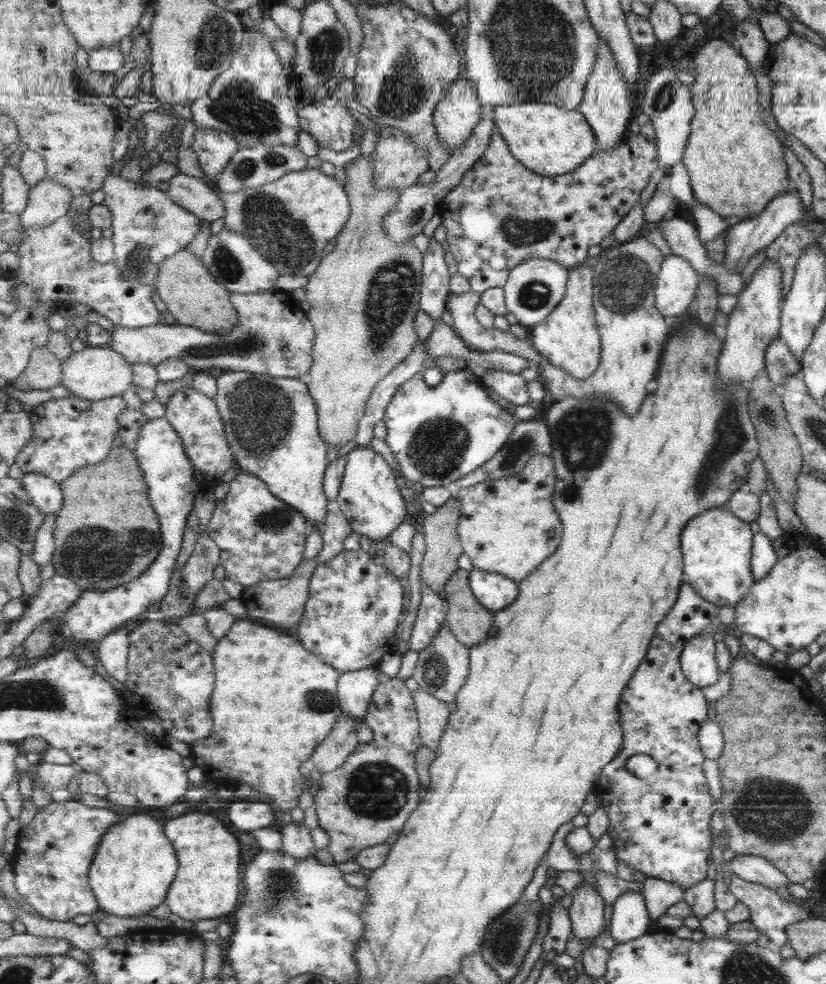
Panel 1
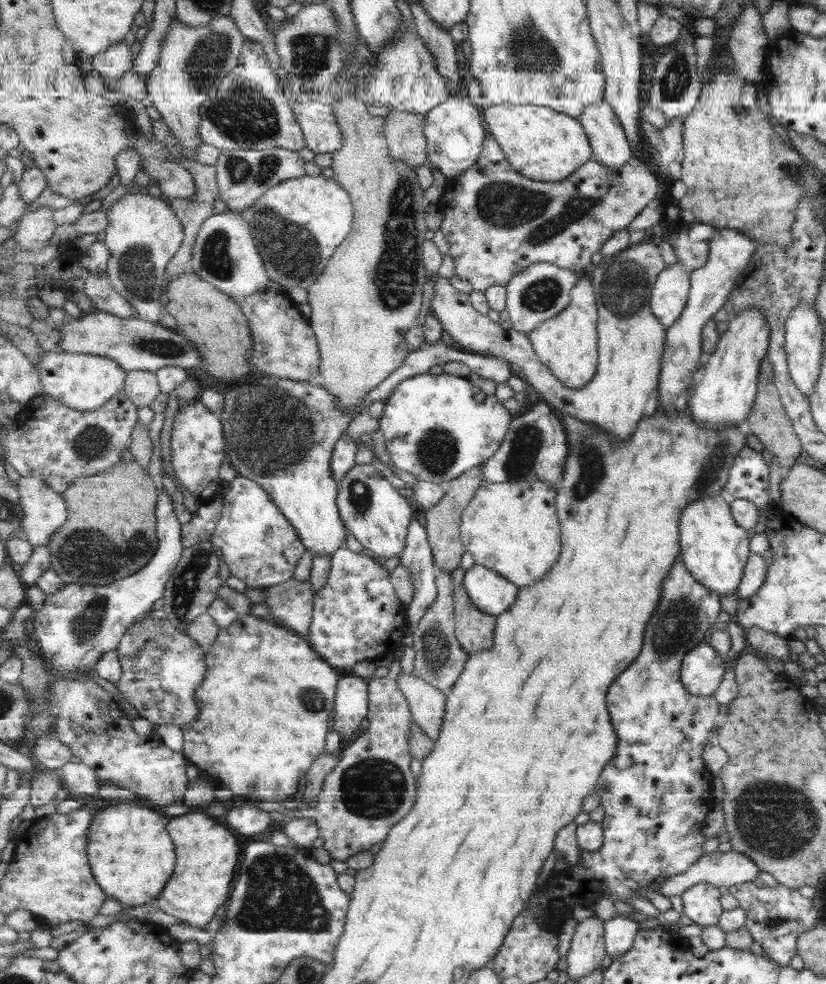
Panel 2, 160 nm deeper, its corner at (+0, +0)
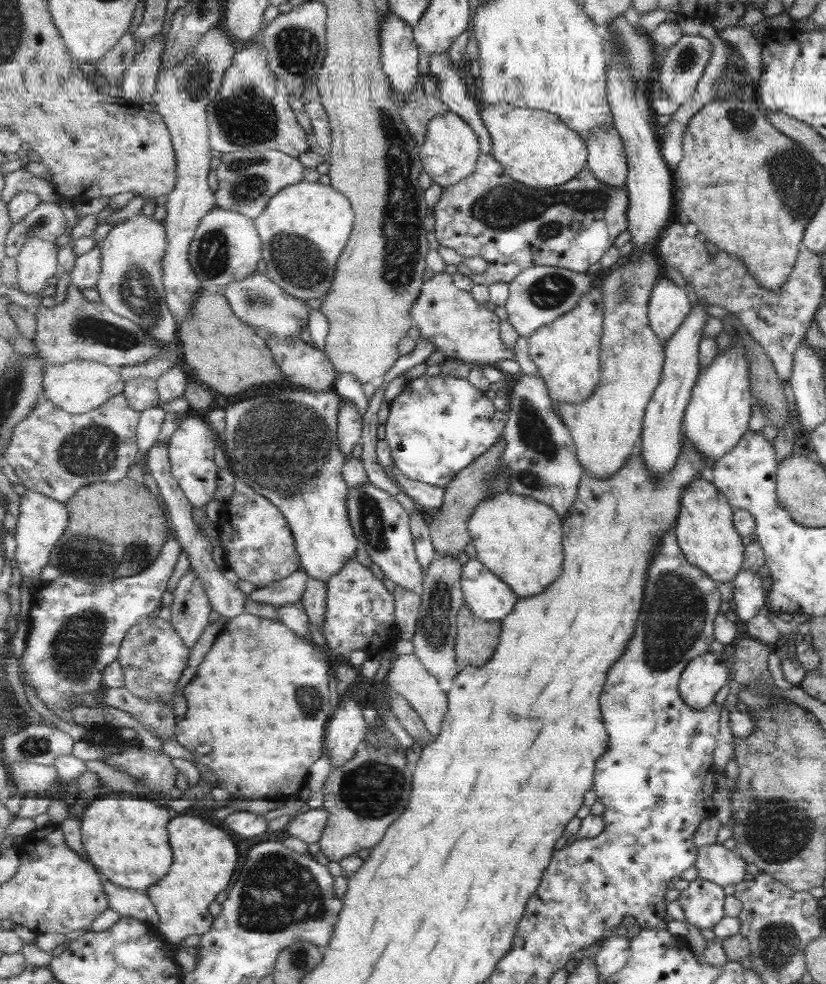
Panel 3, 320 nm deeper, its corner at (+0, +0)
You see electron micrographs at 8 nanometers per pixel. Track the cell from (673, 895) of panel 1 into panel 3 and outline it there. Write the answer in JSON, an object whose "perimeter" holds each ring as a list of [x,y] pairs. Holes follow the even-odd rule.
{"perimeter":[[[713,843],[702,845],[698,848],[698,859],[695,864],[697,870],[697,879],[716,882],[719,886],[735,886],[745,878],[746,860],[735,850],[727,849],[722,844]]]}

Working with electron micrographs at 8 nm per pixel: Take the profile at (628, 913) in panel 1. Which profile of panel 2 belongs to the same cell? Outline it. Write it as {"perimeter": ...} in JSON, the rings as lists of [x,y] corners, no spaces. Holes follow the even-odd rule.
{"perimeter":[[[633,912],[628,915],[616,914],[605,923],[605,940],[608,956],[611,960],[623,957],[633,948],[641,926],[631,919]]]}

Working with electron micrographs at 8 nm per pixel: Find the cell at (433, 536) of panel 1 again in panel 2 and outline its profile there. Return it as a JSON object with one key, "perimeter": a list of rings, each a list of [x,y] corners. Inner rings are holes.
{"perimeter":[[[479,465],[472,470],[468,470],[460,478],[449,481],[446,485],[448,488],[446,496],[439,501],[437,506],[429,509],[425,514],[426,529],[433,552],[433,560],[443,571],[453,572],[461,564],[461,558],[463,558],[463,554],[466,552],[466,548],[460,540],[462,518],[465,510],[468,509],[469,504],[471,504],[472,499],[483,484],[483,465]]]}

